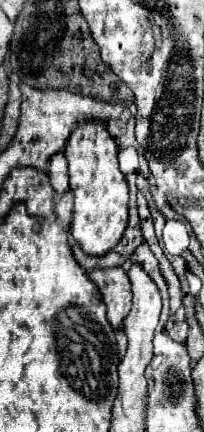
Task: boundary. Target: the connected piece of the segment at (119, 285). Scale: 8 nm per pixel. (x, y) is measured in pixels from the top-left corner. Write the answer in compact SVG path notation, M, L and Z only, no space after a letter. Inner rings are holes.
M108 267L108 269L92 269L88 277L98 285L102 299L108 307L108 321L112 327L122 327L126 313L130 311L132 289L122 267Z

